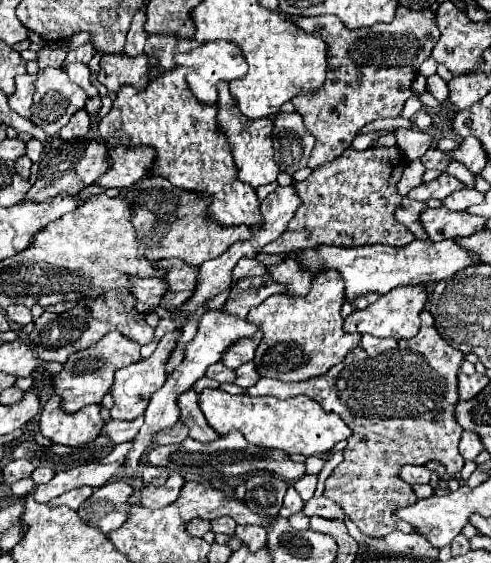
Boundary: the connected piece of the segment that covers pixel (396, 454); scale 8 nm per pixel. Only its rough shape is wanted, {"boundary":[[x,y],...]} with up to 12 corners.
{"boundary":[[431,313],[413,339],[363,335],[301,382],[353,437],[323,495],[363,535],[415,529],[401,465],[461,473],[463,355]]}

